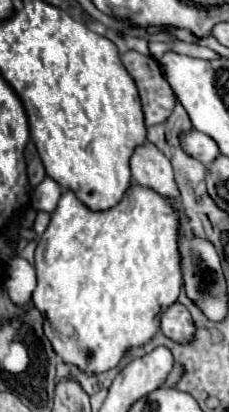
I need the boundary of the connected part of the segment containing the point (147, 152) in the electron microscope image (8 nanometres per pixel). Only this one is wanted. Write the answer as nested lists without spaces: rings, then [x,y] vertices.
[[[146,140],[144,144],[136,146],[136,150],[130,156],[130,172],[138,184],[154,188],[158,194],[172,198],[174,206],[182,212],[182,204],[180,204],[170,162],[152,142]]]

